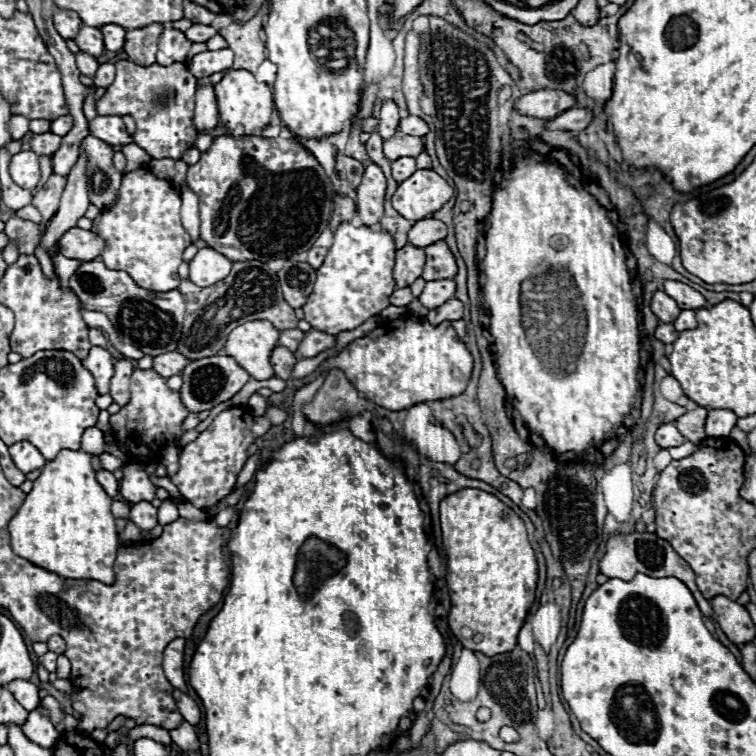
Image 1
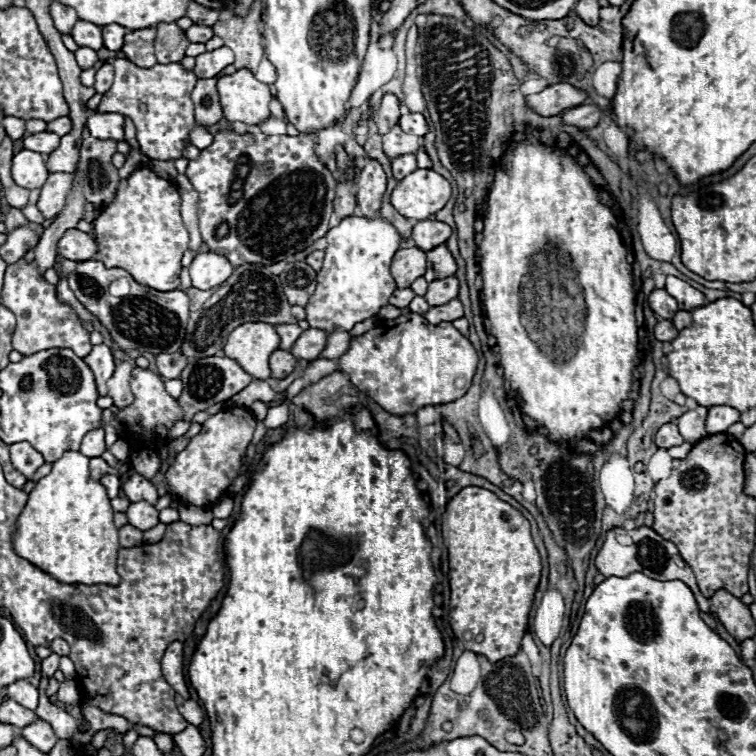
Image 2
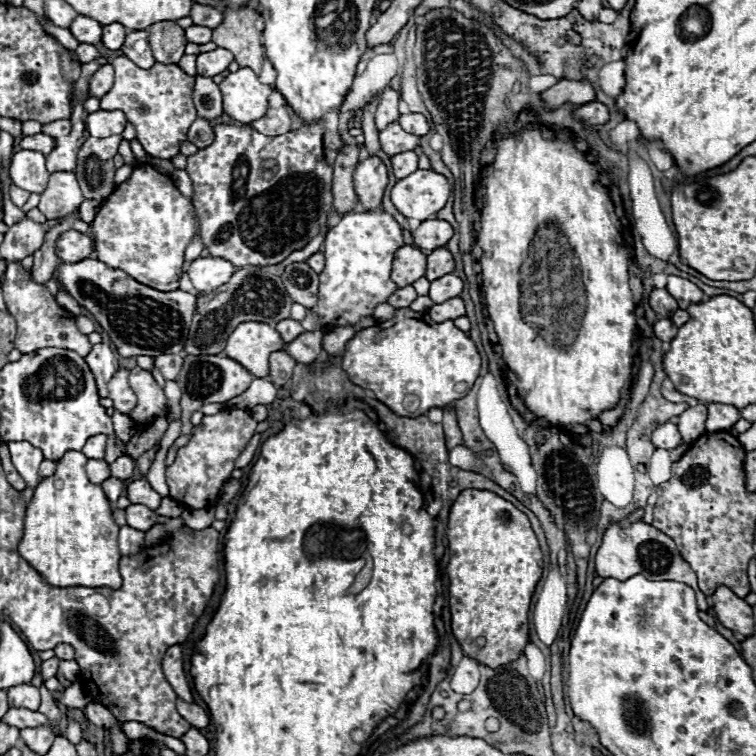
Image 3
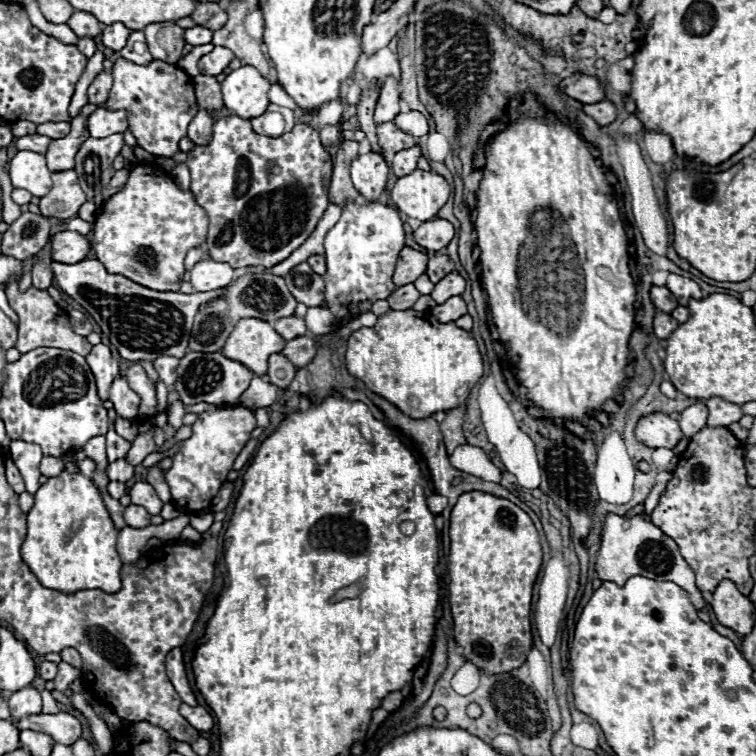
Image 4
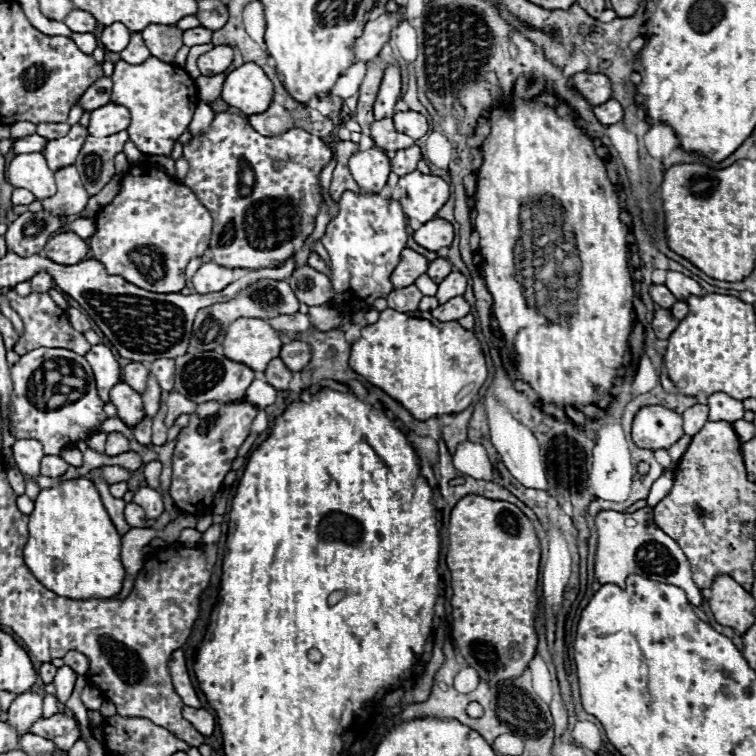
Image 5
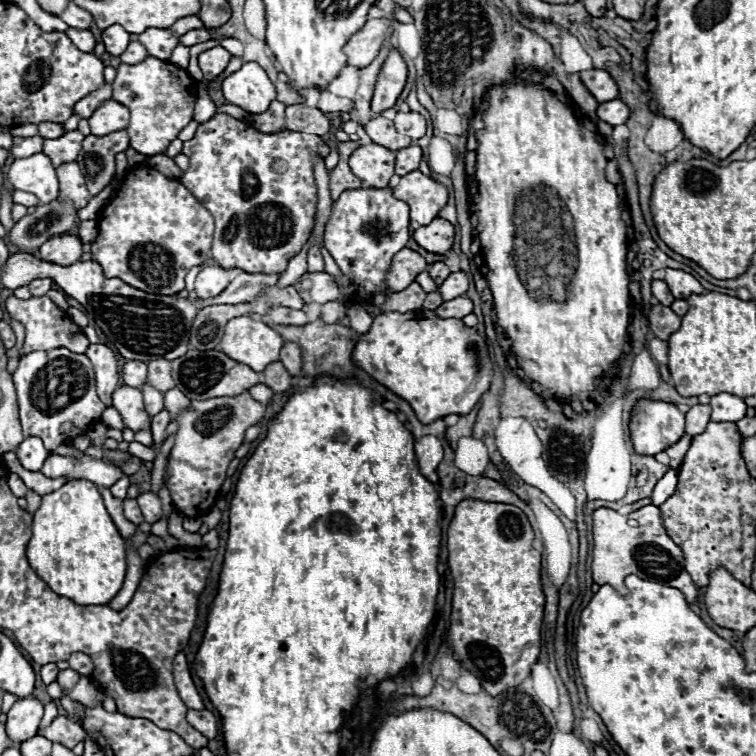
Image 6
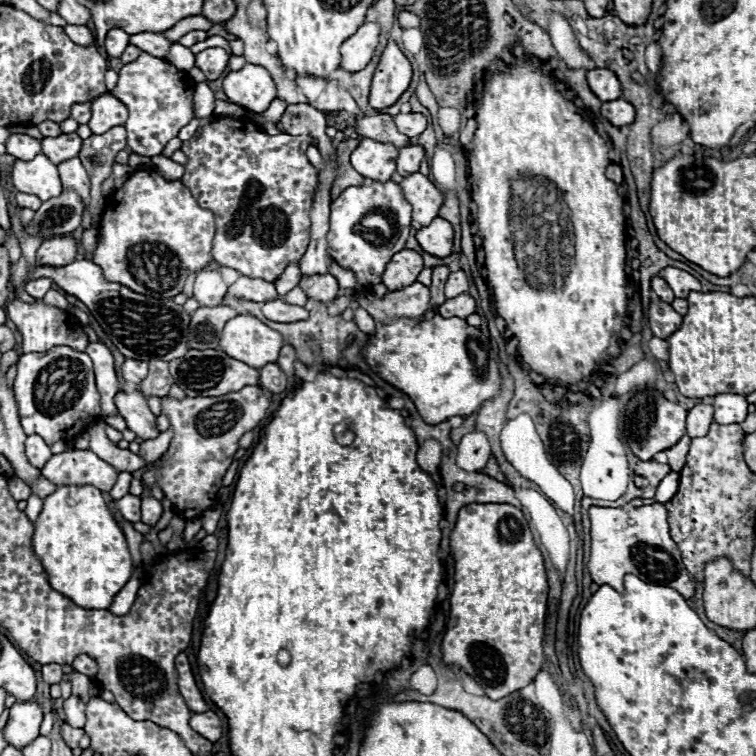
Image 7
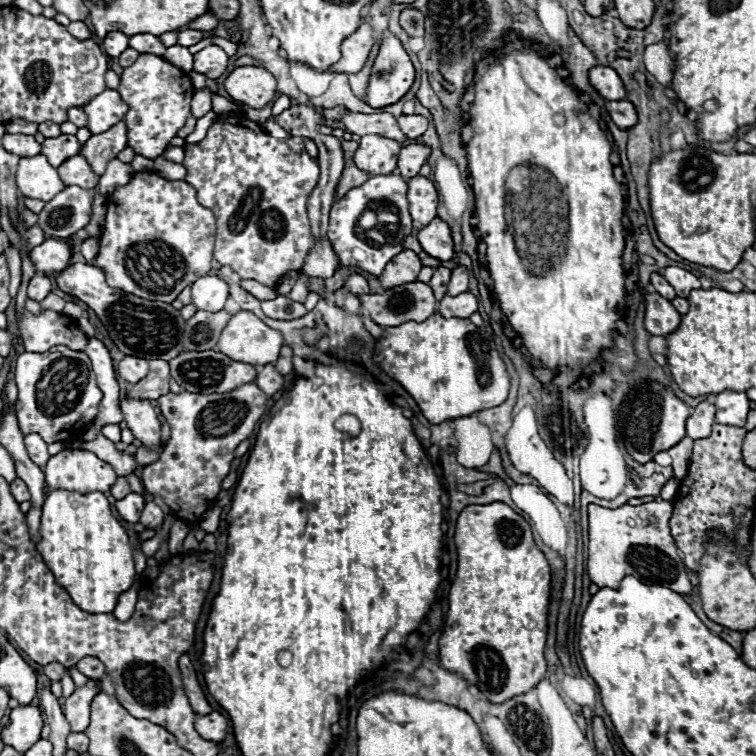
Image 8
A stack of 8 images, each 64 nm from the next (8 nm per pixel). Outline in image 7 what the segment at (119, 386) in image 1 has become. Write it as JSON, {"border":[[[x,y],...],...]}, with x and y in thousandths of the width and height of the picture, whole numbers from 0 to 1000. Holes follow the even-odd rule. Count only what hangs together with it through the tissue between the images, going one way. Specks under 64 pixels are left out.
{"border":[[[183,516],[175,519],[156,519],[151,524],[153,540],[159,545],[159,550],[167,556],[169,566],[175,571],[180,571],[180,577],[185,579],[206,579],[209,569],[206,569],[206,550],[198,545],[193,524],[188,524]]]}

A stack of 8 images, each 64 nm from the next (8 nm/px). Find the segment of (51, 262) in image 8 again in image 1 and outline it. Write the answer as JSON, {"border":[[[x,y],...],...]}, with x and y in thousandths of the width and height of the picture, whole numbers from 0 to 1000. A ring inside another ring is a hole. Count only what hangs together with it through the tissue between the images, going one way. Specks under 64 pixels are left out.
{"border":[[[93,302],[93,307],[87,307],[79,315],[77,328],[87,341],[116,347],[116,344],[124,344],[135,336],[135,331],[140,328],[140,320],[122,304]]]}

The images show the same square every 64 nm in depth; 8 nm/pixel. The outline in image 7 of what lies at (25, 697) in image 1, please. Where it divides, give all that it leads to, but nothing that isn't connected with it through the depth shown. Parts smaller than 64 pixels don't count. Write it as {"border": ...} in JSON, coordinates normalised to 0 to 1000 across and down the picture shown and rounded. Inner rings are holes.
{"border":[[[21,929],[13,937],[11,955],[5,960],[5,976],[21,989],[32,989],[40,979],[50,976],[56,958],[56,934],[50,929]]]}

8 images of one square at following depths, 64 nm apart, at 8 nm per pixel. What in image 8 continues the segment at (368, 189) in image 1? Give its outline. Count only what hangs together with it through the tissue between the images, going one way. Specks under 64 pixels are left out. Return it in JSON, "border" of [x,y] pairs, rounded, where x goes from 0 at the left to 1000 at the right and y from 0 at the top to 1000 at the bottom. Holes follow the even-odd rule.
{"border":[[[479,180],[476,193],[468,201],[468,214],[474,222],[495,233],[521,228],[529,196],[526,188],[505,180]]]}

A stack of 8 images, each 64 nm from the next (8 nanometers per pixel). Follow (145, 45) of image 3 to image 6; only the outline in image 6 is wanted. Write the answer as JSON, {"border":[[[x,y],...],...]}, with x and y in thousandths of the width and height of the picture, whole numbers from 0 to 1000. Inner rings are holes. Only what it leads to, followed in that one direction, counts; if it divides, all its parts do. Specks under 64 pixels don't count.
{"border":[[[175,53],[159,77],[161,77],[164,85],[183,85],[183,82],[188,82],[193,74],[196,74],[193,63],[190,63],[188,58],[183,58],[183,53]]]}

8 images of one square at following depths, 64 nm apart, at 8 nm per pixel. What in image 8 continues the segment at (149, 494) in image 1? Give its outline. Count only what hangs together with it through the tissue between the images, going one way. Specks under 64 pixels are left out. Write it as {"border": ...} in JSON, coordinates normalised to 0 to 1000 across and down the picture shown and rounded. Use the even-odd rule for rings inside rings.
{"border":[[[193,664],[188,683],[185,683],[185,690],[193,698],[206,698],[206,696],[214,693],[214,688],[217,688],[217,675],[206,664]]]}

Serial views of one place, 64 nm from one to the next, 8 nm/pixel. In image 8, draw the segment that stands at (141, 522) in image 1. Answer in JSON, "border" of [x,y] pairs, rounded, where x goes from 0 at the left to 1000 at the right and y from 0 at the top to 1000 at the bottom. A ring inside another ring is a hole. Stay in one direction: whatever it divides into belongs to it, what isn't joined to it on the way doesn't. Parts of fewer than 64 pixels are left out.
{"border":[[[172,651],[167,659],[153,661],[153,672],[156,672],[159,683],[161,683],[167,690],[180,693],[180,690],[185,688],[185,677],[188,677],[188,672],[190,672],[190,664],[193,664],[193,661],[190,661],[188,653]]]}

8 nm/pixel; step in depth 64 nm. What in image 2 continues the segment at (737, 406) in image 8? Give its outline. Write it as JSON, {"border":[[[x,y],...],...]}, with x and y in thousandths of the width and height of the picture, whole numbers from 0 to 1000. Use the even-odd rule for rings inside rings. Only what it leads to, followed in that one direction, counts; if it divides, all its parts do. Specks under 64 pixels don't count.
{"border":[[[939,537],[934,553],[934,571],[963,571],[968,561],[979,556],[979,545],[966,537]]]}

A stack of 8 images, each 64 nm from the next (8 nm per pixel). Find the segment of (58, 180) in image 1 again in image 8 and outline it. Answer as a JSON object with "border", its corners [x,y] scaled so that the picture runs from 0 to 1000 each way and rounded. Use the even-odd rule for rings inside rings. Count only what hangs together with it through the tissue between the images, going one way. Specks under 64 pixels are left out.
{"border":[[[106,204],[82,214],[77,220],[77,230],[85,243],[103,243],[106,249],[124,249],[130,243],[130,233]]]}

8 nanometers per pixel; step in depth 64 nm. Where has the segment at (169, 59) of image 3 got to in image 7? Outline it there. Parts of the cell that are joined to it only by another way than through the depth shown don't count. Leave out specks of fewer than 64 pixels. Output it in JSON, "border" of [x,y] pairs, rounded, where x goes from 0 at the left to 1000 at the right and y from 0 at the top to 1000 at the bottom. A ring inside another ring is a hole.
{"border":[[[188,42],[188,45],[175,45],[172,58],[183,61],[185,66],[196,69],[198,74],[206,77],[220,77],[228,56],[217,48],[217,42]]]}

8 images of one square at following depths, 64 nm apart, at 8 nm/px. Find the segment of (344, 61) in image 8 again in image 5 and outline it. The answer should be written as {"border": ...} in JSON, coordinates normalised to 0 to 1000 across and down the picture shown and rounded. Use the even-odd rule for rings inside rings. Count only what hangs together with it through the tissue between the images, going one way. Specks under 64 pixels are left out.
{"border":[[[513,16],[497,26],[489,26],[481,34],[481,45],[476,50],[471,50],[468,56],[468,77],[471,79],[492,79],[495,74],[500,74],[500,69],[513,58],[519,40],[526,34],[526,29],[532,29],[529,19],[524,16]]]}

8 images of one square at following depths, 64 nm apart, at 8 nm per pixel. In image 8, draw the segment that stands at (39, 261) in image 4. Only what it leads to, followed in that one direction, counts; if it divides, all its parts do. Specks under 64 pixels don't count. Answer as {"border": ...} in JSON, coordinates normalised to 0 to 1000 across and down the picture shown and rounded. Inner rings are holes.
{"border":[[[45,365],[37,376],[37,394],[53,399],[63,392],[66,384],[69,384],[69,373],[63,365]]]}

